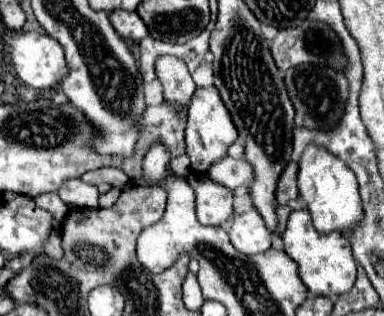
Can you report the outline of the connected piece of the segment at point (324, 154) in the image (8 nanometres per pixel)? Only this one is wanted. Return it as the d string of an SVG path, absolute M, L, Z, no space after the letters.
M308 144L300 158L300 170L298 170L298 190L304 202L308 204L308 210L312 214L312 222L316 230L322 234L328 232L348 232L358 218L362 218L362 202L358 192L358 182L354 172L332 152L328 152L322 146Z

